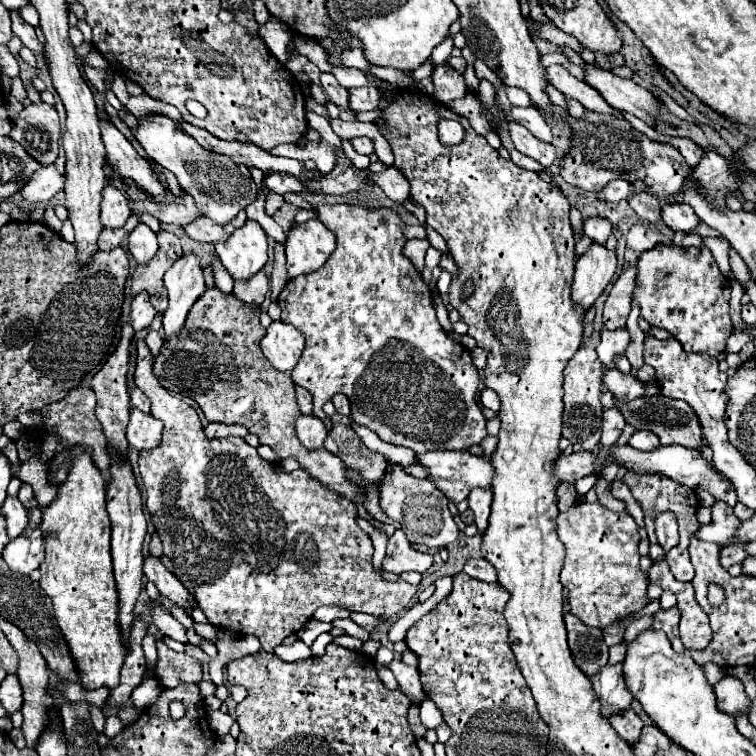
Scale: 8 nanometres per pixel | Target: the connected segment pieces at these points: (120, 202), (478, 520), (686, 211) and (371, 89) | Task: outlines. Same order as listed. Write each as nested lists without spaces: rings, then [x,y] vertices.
[[[115,186],[103,188],[103,200],[101,200],[103,228],[123,228],[129,216],[131,208],[127,204],[127,198]]]
[[[473,488],[467,502],[469,502],[469,508],[475,512],[475,526],[479,528],[479,532],[485,532],[487,520],[491,514],[493,492],[487,488]]]
[[[663,204],[661,220],[675,232],[689,232],[699,224],[699,218],[687,204]]]
[[[363,86],[363,88],[351,88],[349,90],[349,108],[355,112],[365,110],[377,110],[379,104],[379,90],[375,86]]]

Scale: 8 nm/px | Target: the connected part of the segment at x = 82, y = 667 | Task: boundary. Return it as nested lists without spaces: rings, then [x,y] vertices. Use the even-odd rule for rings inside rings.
[[[75,448],[71,454],[75,456],[69,476],[57,488],[57,500],[43,510],[41,528],[51,534],[47,536],[45,560],[39,566],[39,584],[53,602],[55,620],[71,648],[71,656],[75,656],[75,668],[79,668],[83,688],[115,688],[129,648],[121,640],[117,620],[119,594],[115,588],[109,548],[111,522],[105,508],[107,488],[101,472],[85,450]]]

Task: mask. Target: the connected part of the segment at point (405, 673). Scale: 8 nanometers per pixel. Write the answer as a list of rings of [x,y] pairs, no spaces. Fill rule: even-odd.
[[[393,660],[393,662],[389,664],[389,670],[395,674],[395,678],[397,678],[397,682],[399,682],[399,686],[401,686],[403,692],[413,694],[413,696],[417,696],[417,698],[423,698],[423,696],[425,696],[425,692],[423,692],[423,688],[421,688],[421,680],[419,680],[417,668],[407,666],[407,664],[403,664],[401,660]]]

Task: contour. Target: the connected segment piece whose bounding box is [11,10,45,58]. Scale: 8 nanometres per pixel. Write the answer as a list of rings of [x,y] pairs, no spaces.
[[[11,10],[11,20],[13,20],[13,32],[21,38],[21,42],[23,42],[29,50],[33,50],[35,54],[41,54],[41,56],[45,58],[45,48],[43,48],[43,44],[37,40],[33,26],[29,26],[25,20],[21,20],[21,16],[19,16],[17,10]]]

